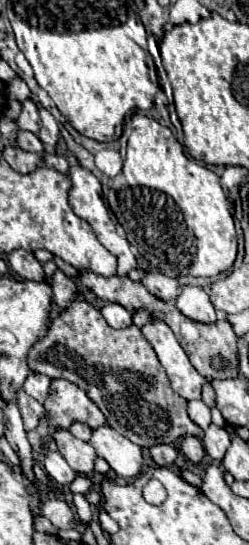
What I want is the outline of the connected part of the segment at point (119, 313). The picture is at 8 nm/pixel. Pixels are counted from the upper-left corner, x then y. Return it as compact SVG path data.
M105 304L101 308L101 314L103 314L103 318L107 320L107 324L111 328L127 328L127 326L131 326L131 312L127 312L123 306Z

